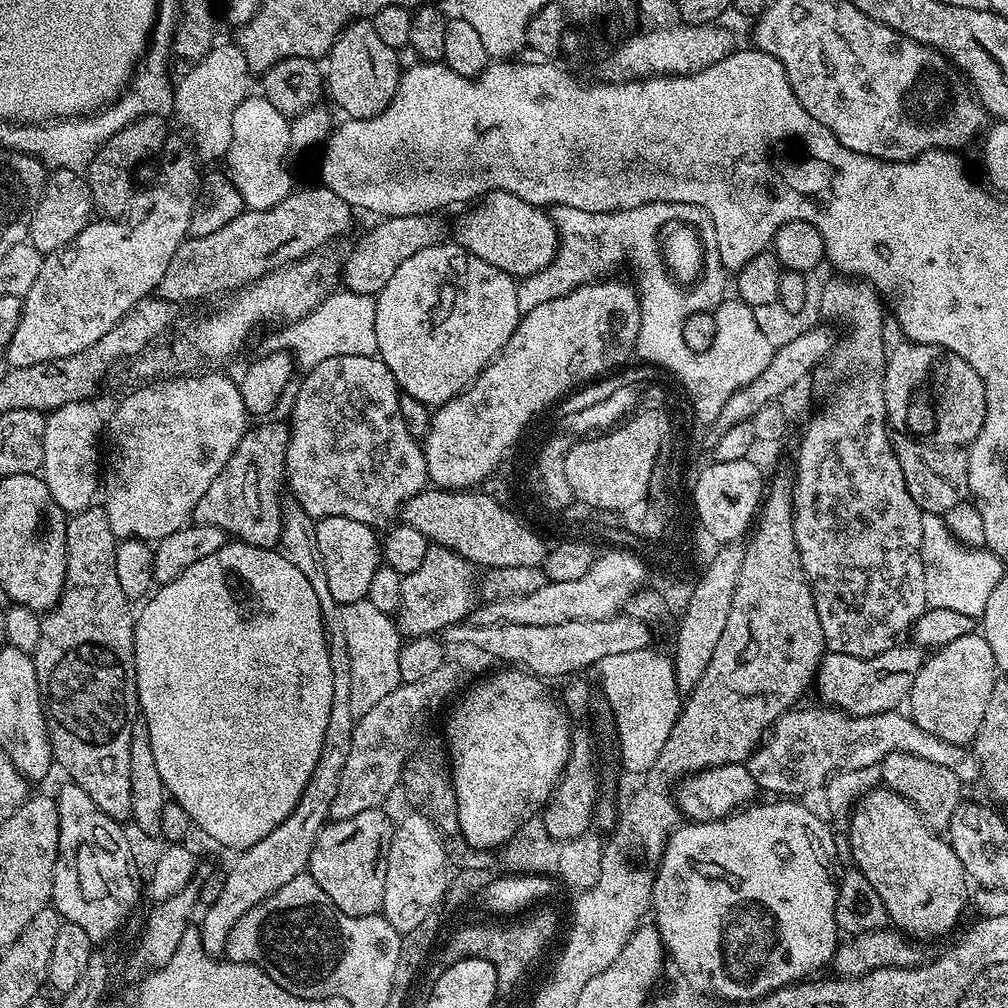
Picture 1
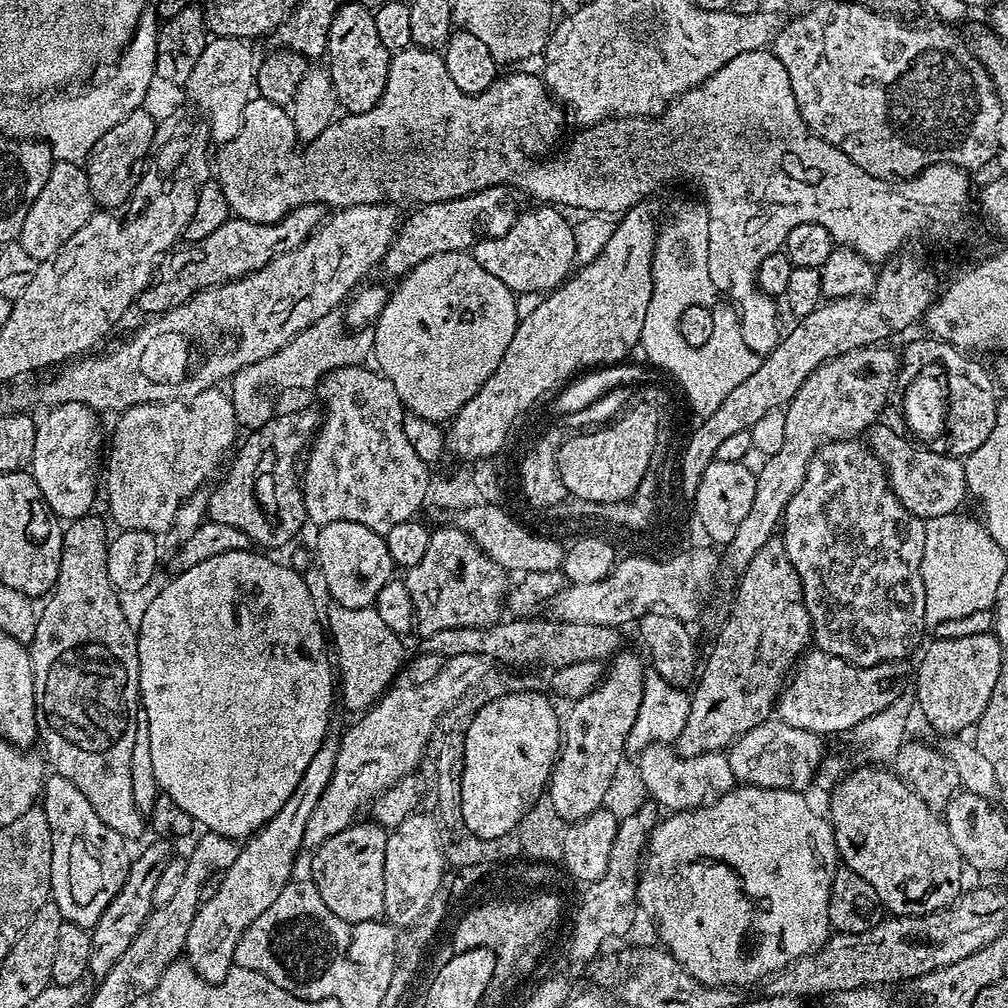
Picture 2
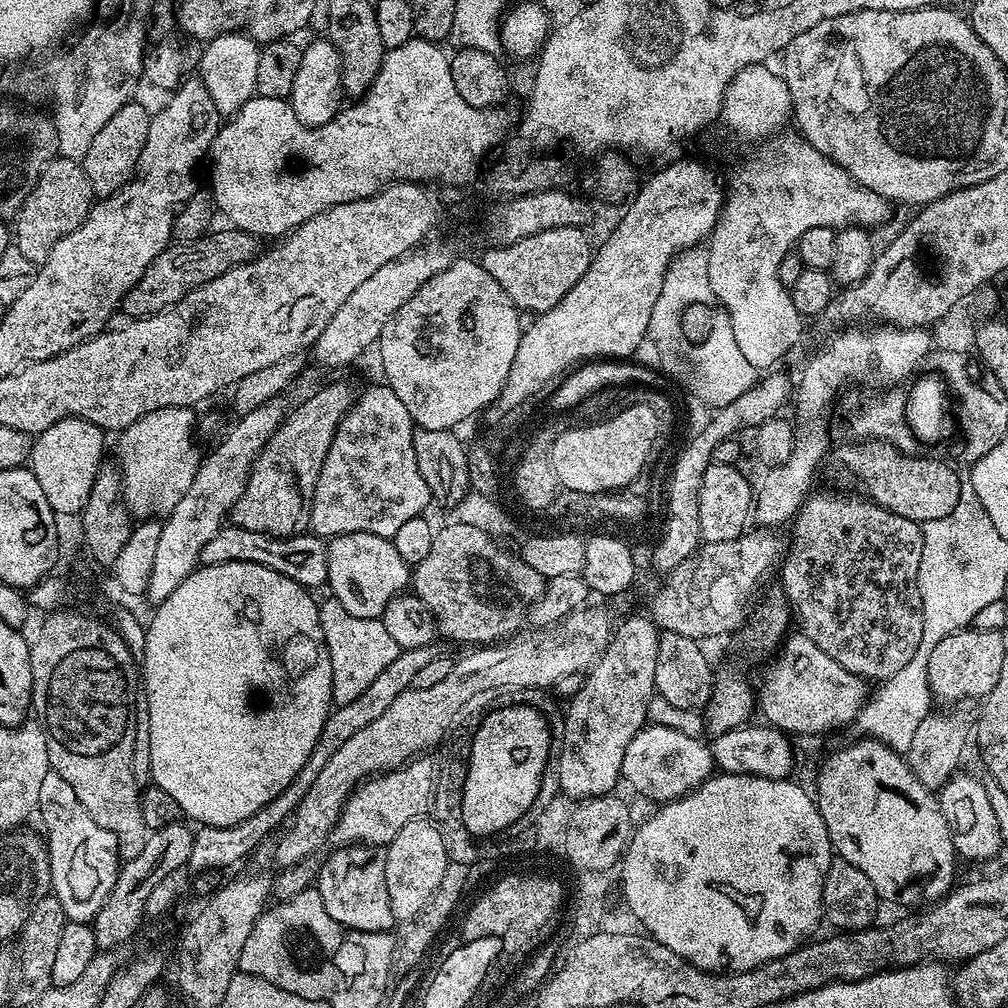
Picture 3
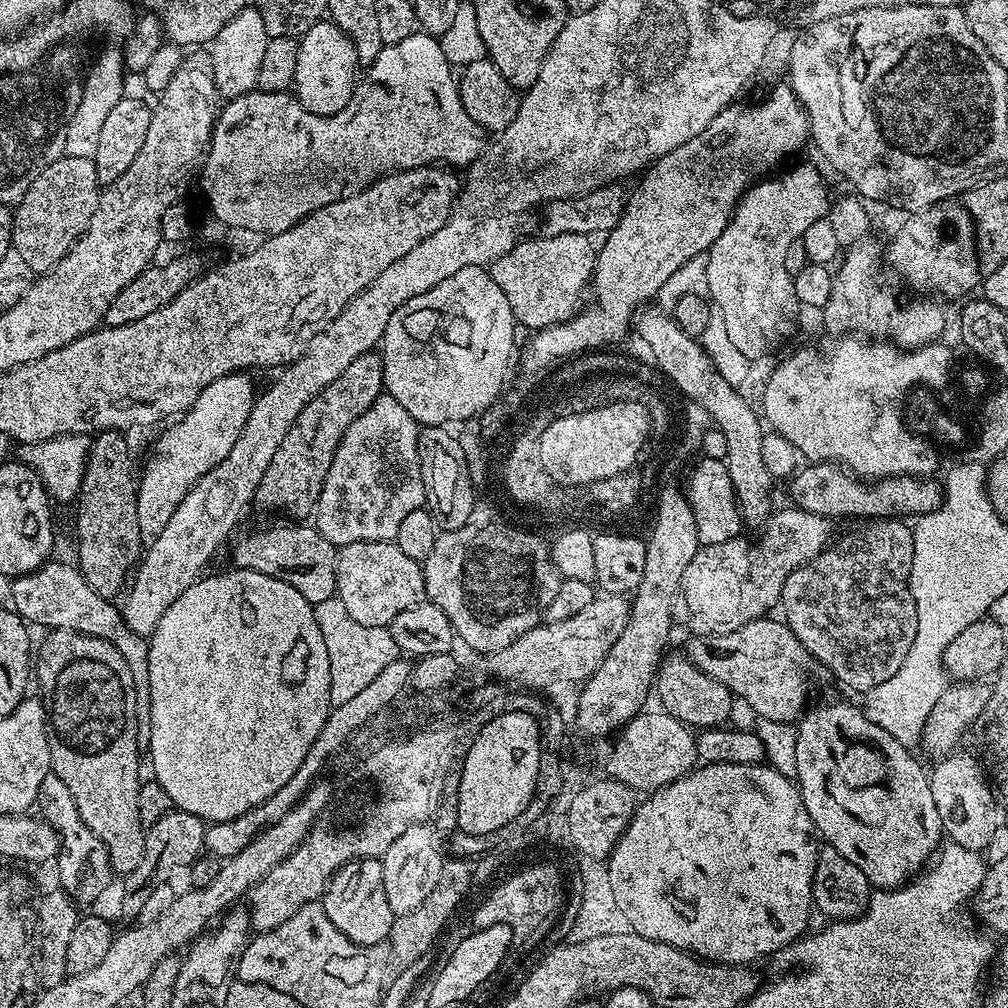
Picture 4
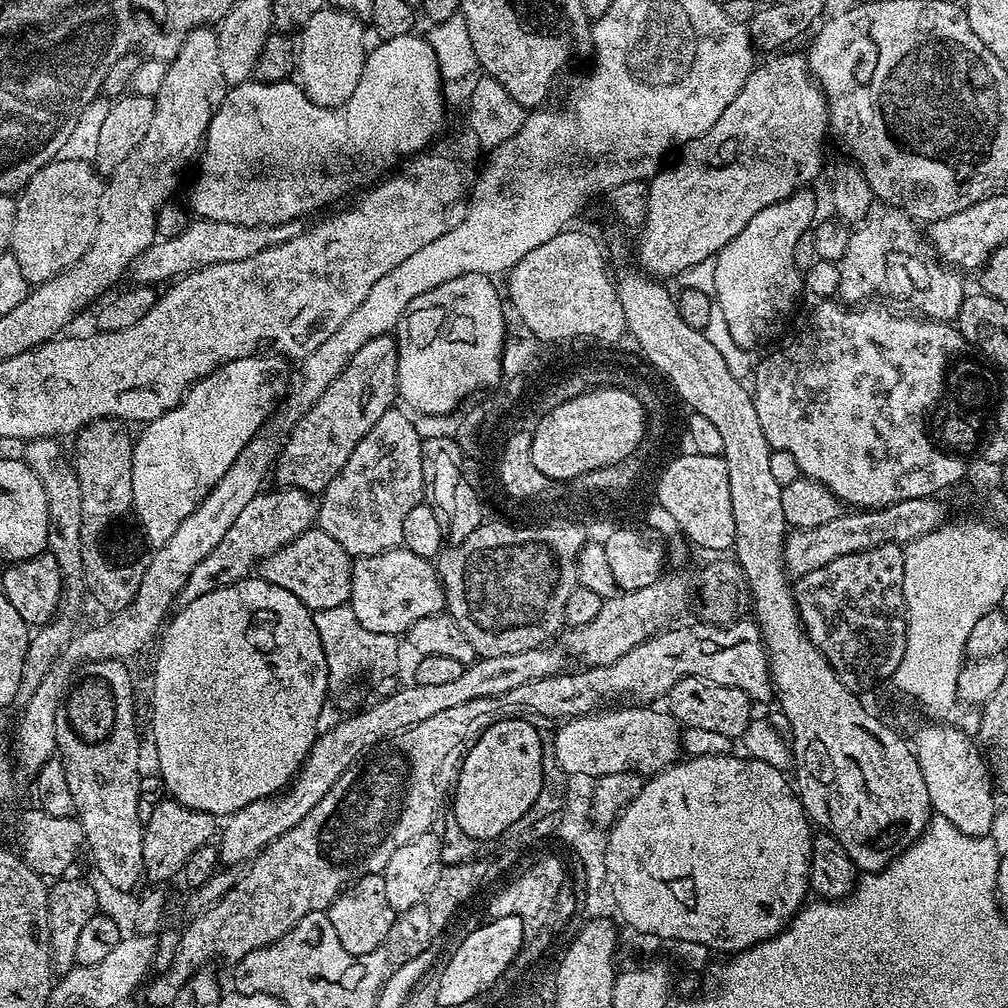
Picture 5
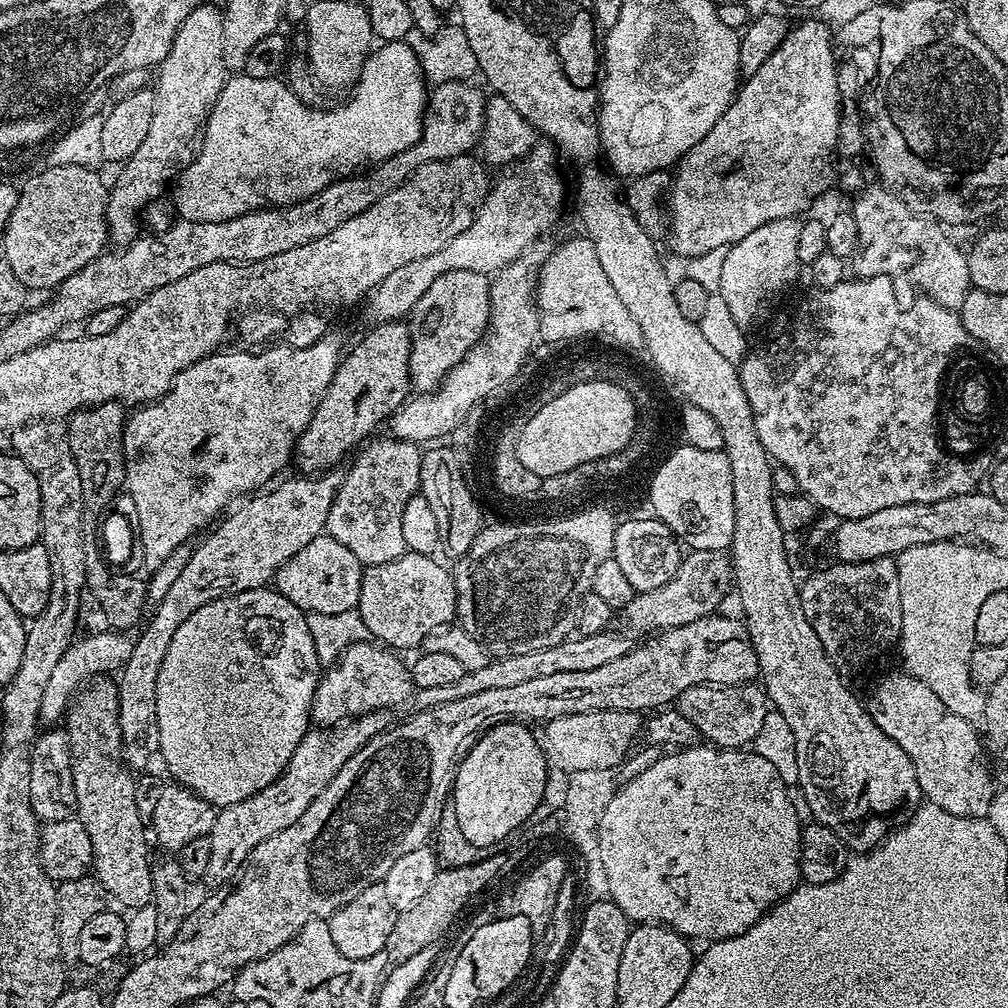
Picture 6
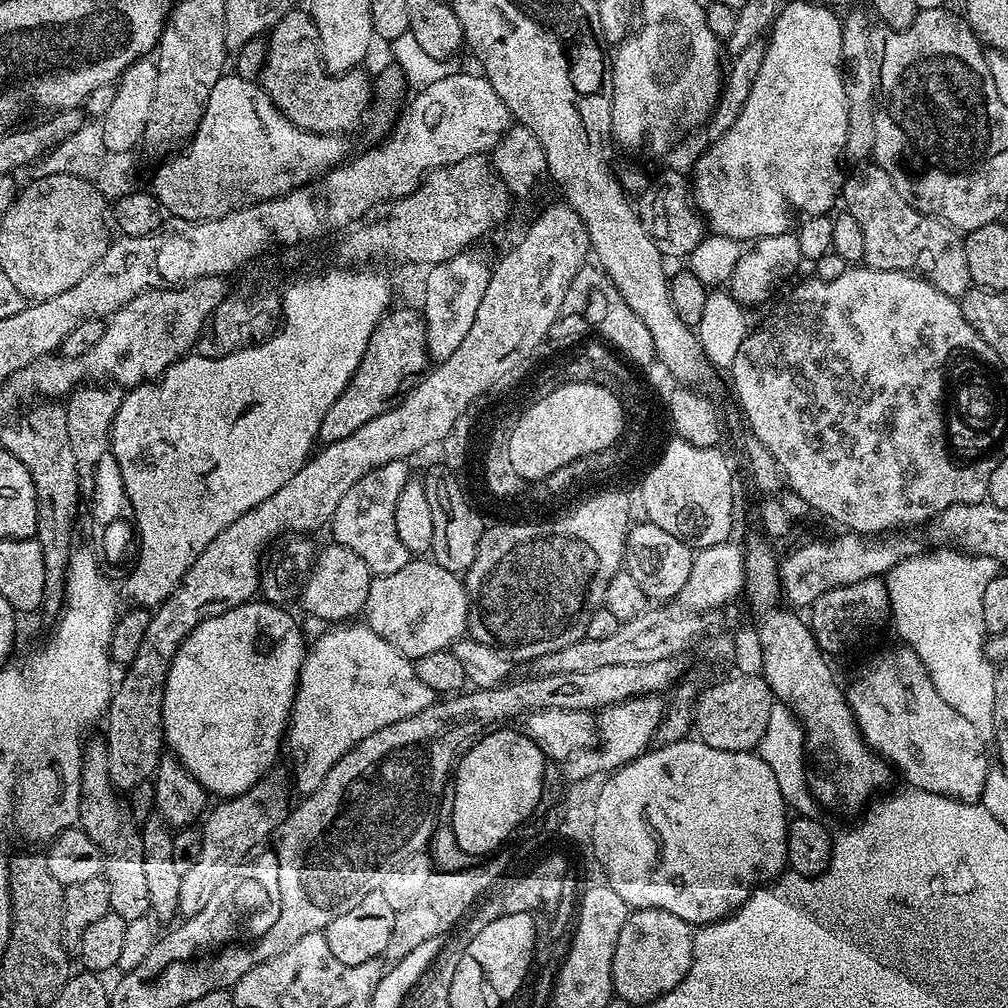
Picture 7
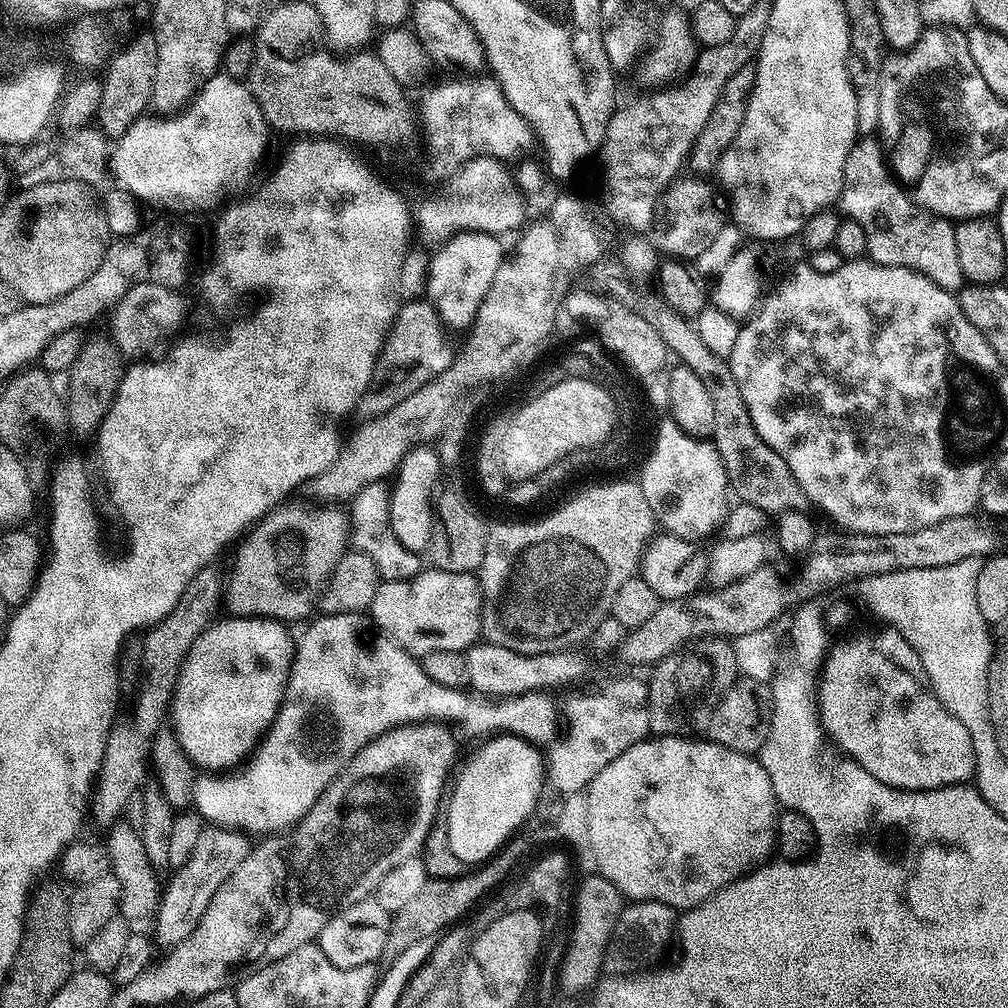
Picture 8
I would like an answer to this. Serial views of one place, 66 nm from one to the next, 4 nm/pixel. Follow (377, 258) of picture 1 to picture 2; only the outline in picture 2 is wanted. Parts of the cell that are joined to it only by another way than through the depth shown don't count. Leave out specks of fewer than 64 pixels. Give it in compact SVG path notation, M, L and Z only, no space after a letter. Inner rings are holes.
M499 184L462 198L417 207L416 213L401 223L392 244L378 265L379 271L399 278L418 266L418 262L434 258L434 254L463 252L471 249L478 238L506 234L516 221L518 209L521 207L519 199L521 197L513 189Z

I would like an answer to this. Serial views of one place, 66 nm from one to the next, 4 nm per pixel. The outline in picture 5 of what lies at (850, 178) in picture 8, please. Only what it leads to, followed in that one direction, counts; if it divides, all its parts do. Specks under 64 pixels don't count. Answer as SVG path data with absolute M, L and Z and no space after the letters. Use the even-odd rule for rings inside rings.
M883 202L873 203L868 208L866 217L851 229L846 252L843 258L838 261L839 290L837 297L844 302L863 301L865 299L864 292L872 292L875 288L880 288L885 284L886 275L889 274L894 260L898 260L899 264L904 266L907 274L912 276L913 289L908 294L908 304L911 307L909 309L925 319L936 320L940 323L955 321L966 295L966 289L964 289L964 284L959 277L961 275L936 256L932 246L922 239L921 231L919 234L917 228L919 228L917 223L899 208L893 208L893 206Z

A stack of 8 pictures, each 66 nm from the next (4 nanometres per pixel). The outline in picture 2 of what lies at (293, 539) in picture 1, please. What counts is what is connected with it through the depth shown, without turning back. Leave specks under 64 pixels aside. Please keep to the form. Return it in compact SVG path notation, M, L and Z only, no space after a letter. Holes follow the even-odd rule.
M335 734L324 737L318 754L314 754L314 762L306 766L306 774L302 774L302 782L298 782L286 806L282 806L282 810L278 810L259 832L243 841L238 858L234 858L234 866L223 869L218 894L203 901L198 914L194 914L190 934L186 934L184 952L193 970L206 982L216 984L226 978L234 965L234 950L246 926L250 926L262 910L268 909L293 879L292 867L296 864L296 855L304 848L304 835L314 806L318 806L318 798L322 798L326 786L330 786L330 778L336 769L340 739Z

